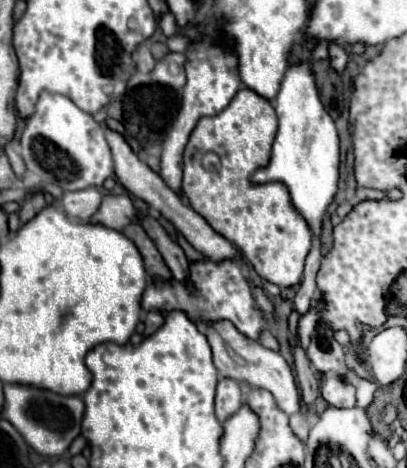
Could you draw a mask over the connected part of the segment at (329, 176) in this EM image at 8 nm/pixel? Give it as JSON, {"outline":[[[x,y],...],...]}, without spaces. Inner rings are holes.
{"outline":[[[305,62],[289,66],[277,94],[277,104],[273,106],[279,118],[279,128],[273,142],[273,154],[267,168],[261,168],[251,176],[251,184],[267,184],[267,182],[285,184],[293,208],[305,218],[305,222],[311,228],[311,250],[305,258],[303,278],[293,300],[295,312],[303,316],[309,312],[309,304],[317,292],[315,278],[321,262],[319,250],[321,250],[323,218],[339,188],[339,136],[337,136],[335,122],[331,120],[331,116],[327,114],[327,110],[319,100],[313,74],[309,70],[309,64]]]}

